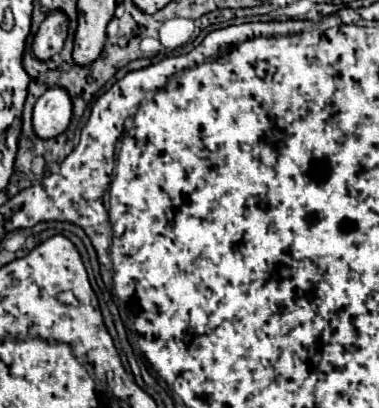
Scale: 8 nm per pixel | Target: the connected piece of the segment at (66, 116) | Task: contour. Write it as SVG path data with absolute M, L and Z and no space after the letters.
M62 88L46 90L46 94L42 94L42 98L38 98L34 106L32 114L34 134L42 140L54 138L68 128L70 116L72 116L72 102L66 90Z

